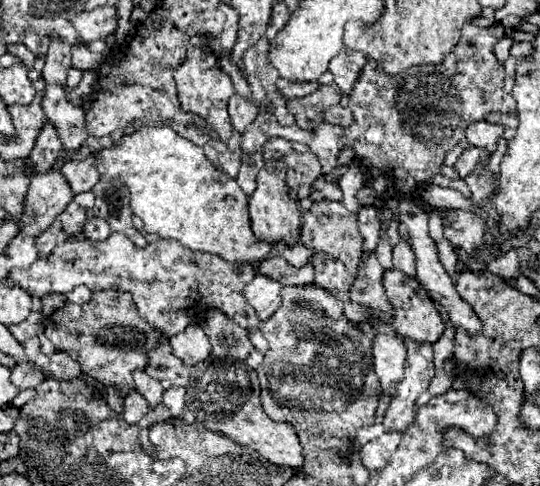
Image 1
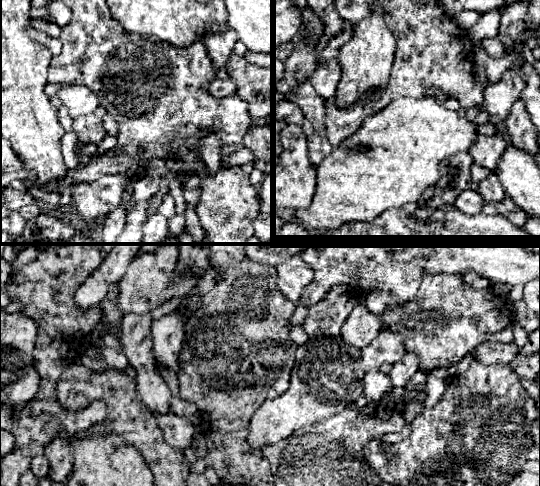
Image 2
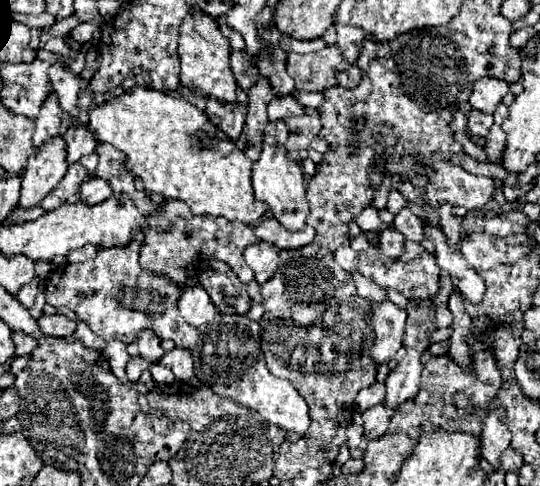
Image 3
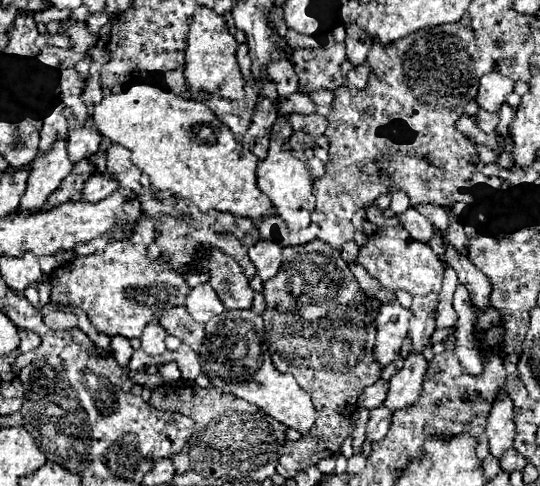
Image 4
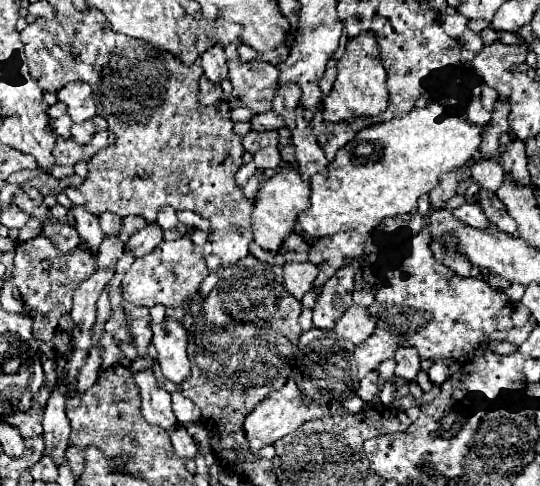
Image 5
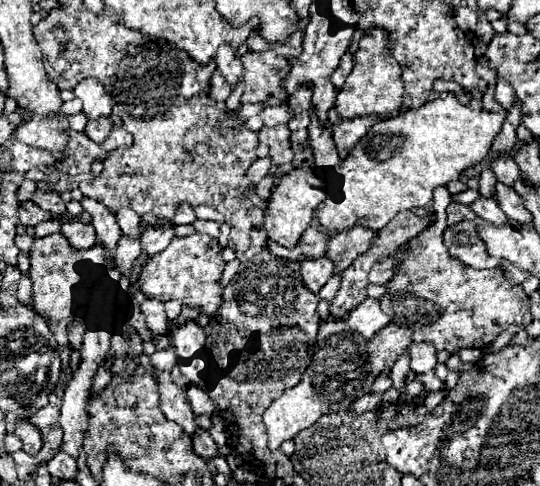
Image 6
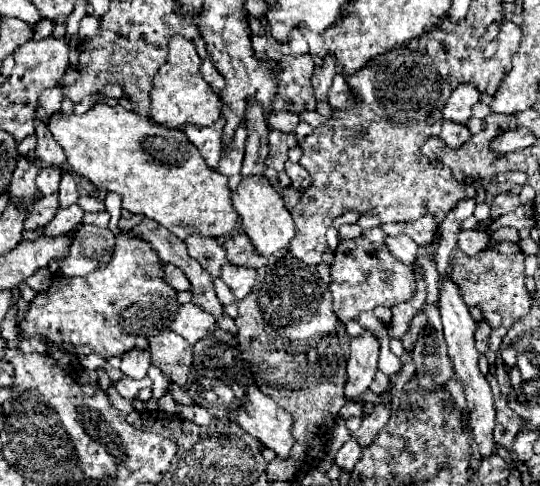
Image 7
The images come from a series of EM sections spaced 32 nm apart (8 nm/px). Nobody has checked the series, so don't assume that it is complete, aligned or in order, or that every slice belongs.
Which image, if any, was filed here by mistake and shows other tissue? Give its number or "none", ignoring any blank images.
none

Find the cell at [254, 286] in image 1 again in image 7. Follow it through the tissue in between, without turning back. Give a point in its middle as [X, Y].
[241, 281]

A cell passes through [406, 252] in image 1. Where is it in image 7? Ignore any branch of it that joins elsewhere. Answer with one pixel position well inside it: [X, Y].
[404, 249]

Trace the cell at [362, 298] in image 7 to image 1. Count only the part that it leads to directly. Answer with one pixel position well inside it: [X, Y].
[416, 317]

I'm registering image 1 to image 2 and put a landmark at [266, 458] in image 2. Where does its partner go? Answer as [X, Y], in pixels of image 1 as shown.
[286, 480]

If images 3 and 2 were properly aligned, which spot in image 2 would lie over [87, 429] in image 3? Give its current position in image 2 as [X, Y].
[464, 454]

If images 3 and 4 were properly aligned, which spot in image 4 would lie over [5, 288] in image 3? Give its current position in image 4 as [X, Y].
[10, 283]

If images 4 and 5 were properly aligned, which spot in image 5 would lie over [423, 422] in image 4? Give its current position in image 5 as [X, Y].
[134, 434]

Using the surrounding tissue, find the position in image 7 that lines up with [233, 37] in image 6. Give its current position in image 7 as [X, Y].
[320, 42]

